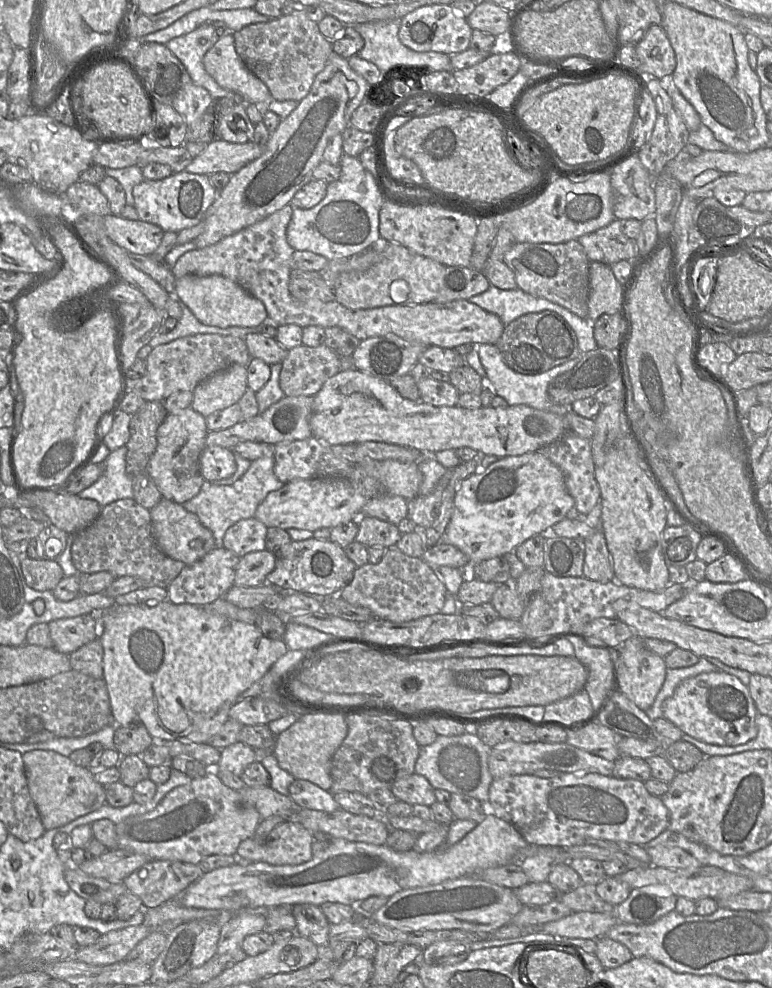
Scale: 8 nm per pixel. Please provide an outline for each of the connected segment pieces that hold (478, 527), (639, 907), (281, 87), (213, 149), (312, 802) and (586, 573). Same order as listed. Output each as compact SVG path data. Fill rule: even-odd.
M540 451L499 458L485 471L474 473L462 481L454 498L451 520L441 542L460 549L468 557L470 565L478 564L515 552L529 538L567 518L574 508L574 498L566 489L561 470Z
M658 885L632 889L627 899L615 907L620 923L651 924L675 910L677 897Z
M298 7L287 16L268 22L247 25L233 32L235 50L244 65L269 89L278 101L304 99L333 52L331 41L319 31L318 23L310 20L305 9Z
M219 138L208 143L207 148L192 160L185 171L208 176L216 172L232 175L264 152L265 146L260 146L254 141L231 143Z
M295 779L289 786L289 797L301 808L328 813L340 809L330 791L307 780Z
M600 523L600 529L598 529L591 537L585 539L584 543L585 543L585 554L584 554L583 576L590 580L594 580L601 583L615 581L612 558L606 545L606 539L604 533L601 530L601 523Z

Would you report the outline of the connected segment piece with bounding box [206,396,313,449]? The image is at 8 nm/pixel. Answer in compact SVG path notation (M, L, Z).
M285 396L251 419L242 420L224 430L208 431L206 446L221 446L233 449L236 445L245 441L264 442L275 446L280 443L308 439L312 437L310 428L312 405L313 397Z

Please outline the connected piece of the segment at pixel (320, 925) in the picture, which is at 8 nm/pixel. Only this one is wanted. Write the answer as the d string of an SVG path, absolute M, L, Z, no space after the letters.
M294 904L292 913L296 919L297 934L308 938L318 947L329 945L330 923L320 906Z

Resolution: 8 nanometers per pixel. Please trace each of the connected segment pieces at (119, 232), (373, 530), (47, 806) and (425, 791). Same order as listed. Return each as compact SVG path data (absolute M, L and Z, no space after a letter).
M113 214L106 215L103 219L110 239L135 254L151 255L160 245L165 233L156 224L140 219L129 220Z
M370 516L358 518L359 531L355 540L367 547L396 546L402 534L397 525Z
M33 750L22 754L22 761L30 796L46 830L64 826L106 804L104 786L95 780L94 772L90 768L76 765L69 757L54 751Z
M412 774L396 781L390 789L398 800L410 805L431 806L435 803L435 789L427 778L419 774Z

